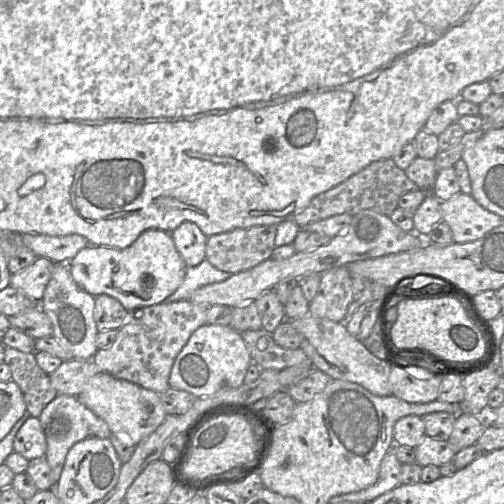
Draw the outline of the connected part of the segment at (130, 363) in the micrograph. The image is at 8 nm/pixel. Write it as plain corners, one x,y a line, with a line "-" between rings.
186,299
130,311
126,322
118,329
118,336
113,344
98,349
91,360
99,372
106,372
160,395
169,388
169,375
176,357
192,333
207,323
208,308

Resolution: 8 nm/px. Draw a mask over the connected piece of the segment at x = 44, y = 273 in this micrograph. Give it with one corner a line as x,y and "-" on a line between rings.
37,257
30,266
12,275
10,285
40,303
52,277
53,267
54,262
49,258

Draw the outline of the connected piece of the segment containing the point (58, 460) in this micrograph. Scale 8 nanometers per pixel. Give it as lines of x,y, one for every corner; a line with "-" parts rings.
58,394
45,406
38,418
46,438
45,457
51,470
54,486
60,478
68,451
74,444
89,437
109,439
112,434
105,421
83,405
75,396

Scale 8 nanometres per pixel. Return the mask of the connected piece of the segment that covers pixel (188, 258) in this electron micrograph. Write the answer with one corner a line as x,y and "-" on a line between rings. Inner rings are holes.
183,222
170,234
187,266
197,266
205,259
208,237
196,223

